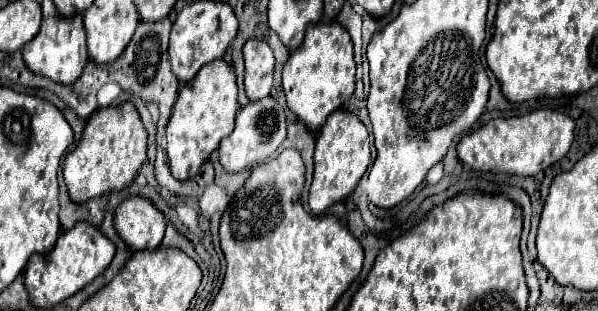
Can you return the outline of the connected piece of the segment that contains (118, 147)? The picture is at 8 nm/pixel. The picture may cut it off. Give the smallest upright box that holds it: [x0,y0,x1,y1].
[62,102,148,204]

